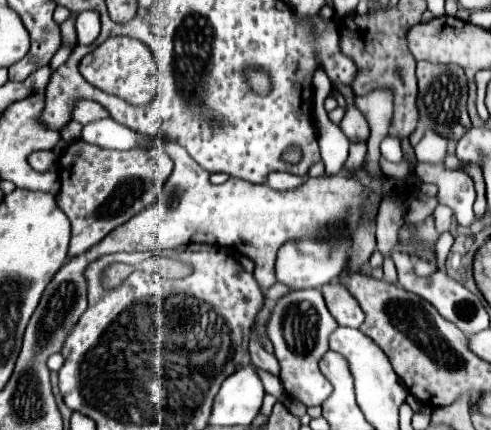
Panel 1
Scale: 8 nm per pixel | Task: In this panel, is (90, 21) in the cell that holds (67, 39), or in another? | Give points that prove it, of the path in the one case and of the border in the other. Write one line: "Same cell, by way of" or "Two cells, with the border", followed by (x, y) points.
Two cells, with the border (77, 14), (76, 20), (74, 21), (77, 45)

